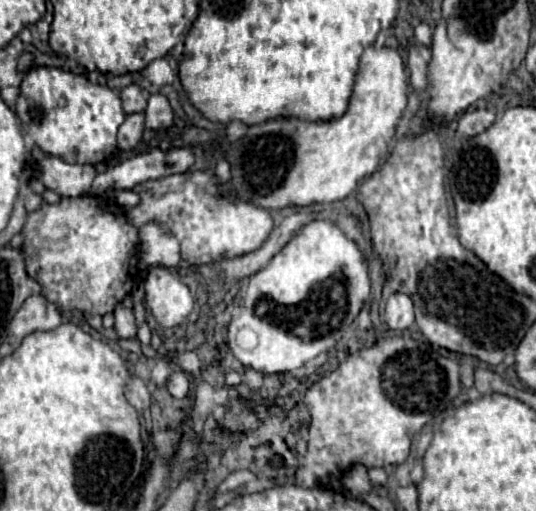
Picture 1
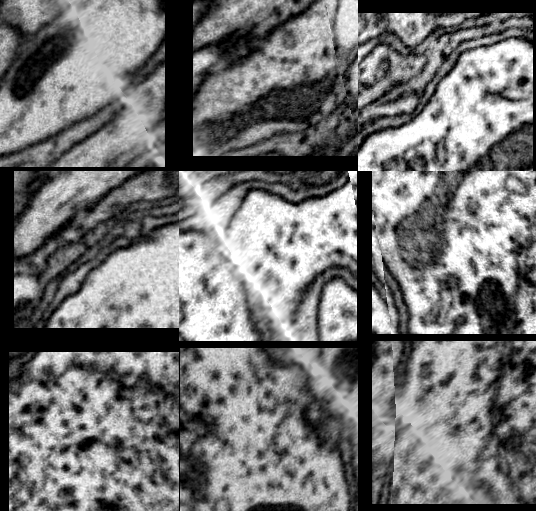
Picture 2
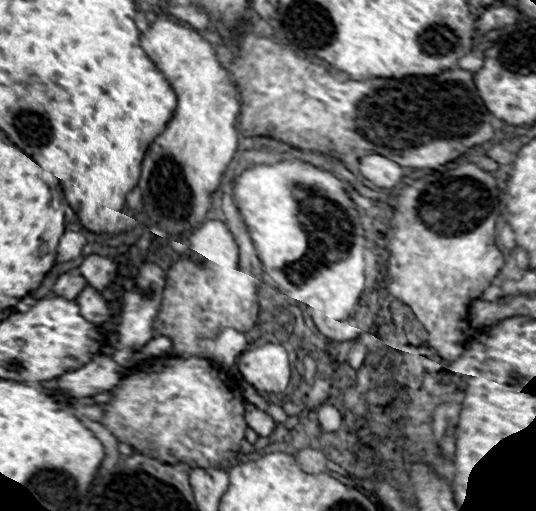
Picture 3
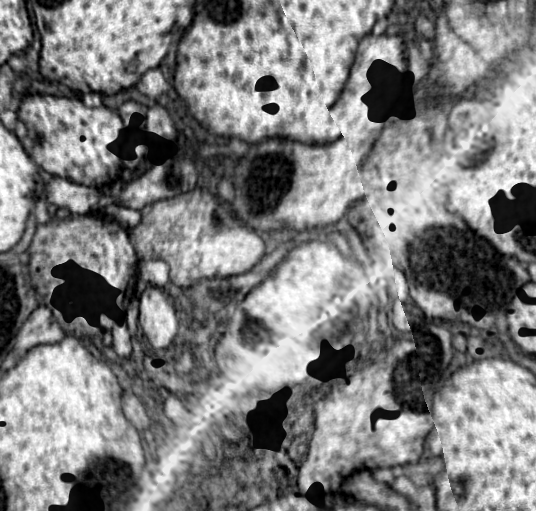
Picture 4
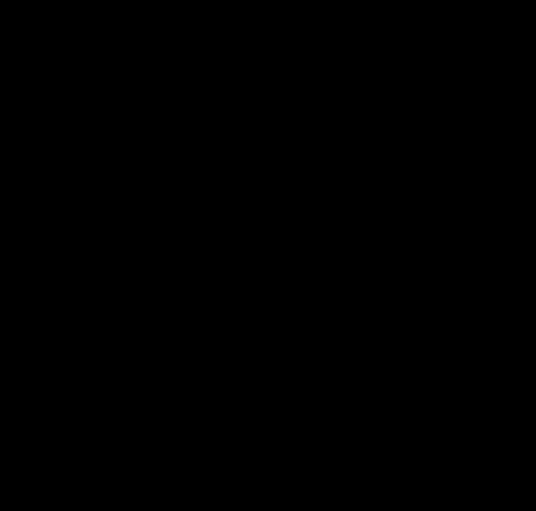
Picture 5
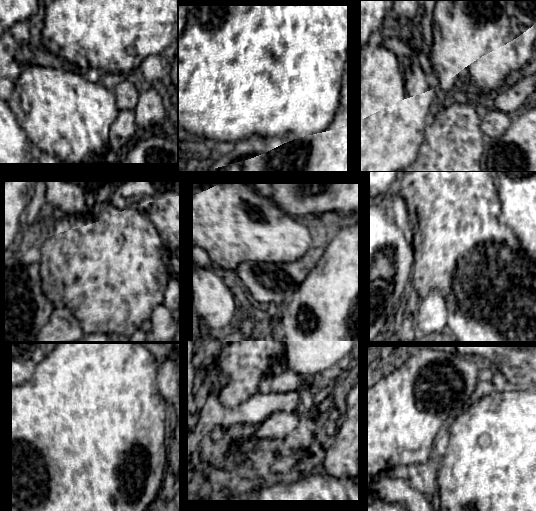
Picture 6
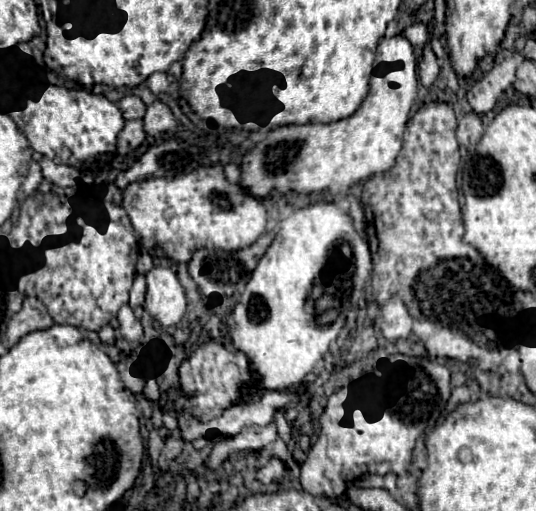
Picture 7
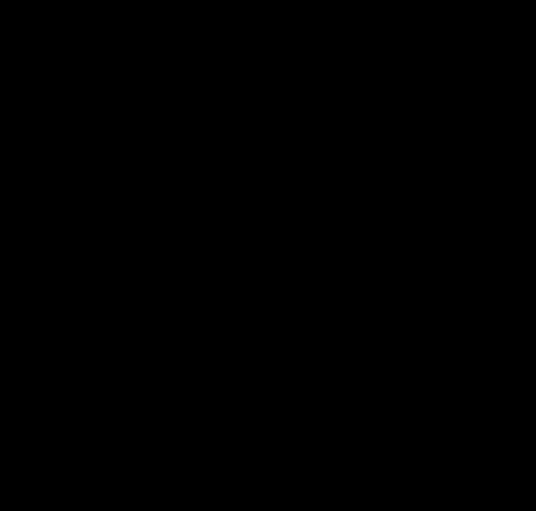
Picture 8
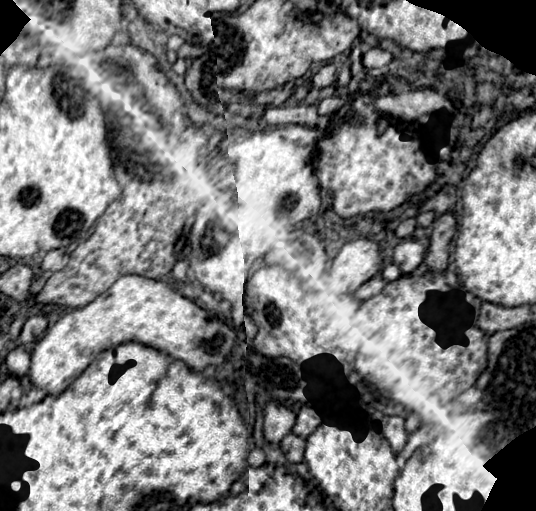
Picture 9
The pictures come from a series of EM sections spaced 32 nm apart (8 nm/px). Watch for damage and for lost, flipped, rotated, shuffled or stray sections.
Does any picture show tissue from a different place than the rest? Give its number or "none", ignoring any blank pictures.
2

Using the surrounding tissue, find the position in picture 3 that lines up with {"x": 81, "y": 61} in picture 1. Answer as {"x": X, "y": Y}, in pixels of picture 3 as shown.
{"x": 2, "y": 306}

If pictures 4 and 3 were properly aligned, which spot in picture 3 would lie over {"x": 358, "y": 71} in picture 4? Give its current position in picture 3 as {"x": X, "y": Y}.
{"x": 164, "y": 62}

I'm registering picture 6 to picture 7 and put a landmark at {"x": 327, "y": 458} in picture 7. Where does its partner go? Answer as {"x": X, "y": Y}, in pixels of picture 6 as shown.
{"x": 353, "y": 439}

